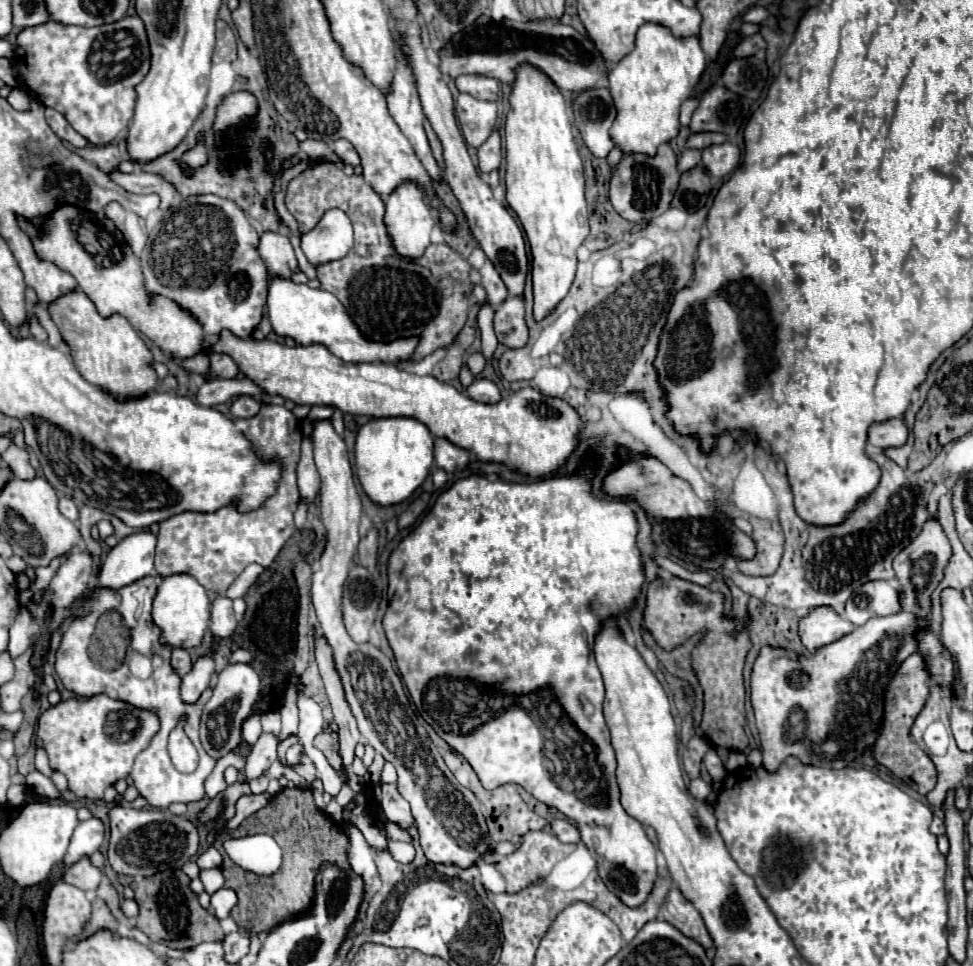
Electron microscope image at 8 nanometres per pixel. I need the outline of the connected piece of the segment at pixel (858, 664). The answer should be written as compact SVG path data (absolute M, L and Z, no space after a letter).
M926 520L922 532L894 558L894 572L902 586L902 608L898 614L870 618L864 626L858 626L848 636L822 646L814 656L790 656L792 652L762 648L752 670L752 706L756 714L756 726L760 732L764 768L776 772L788 756L796 756L802 764L820 768L846 768L864 750L870 750L878 738L878 722L882 720L882 692L886 682L894 676L898 666L918 650L918 632L926 628L932 614L932 592L944 578L944 568L952 556L950 540L942 532L938 520Z

